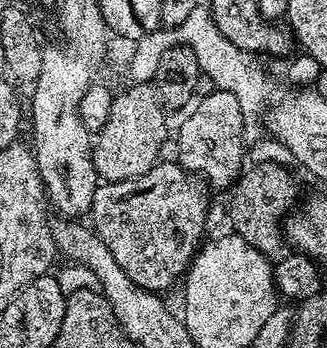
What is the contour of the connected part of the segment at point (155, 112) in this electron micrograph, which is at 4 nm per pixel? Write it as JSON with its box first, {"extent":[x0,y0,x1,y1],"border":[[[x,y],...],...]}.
{"extent":[92,83,168,182],"border":[[[132,83],[125,93],[117,92],[110,103],[110,119],[94,134],[92,162],[101,182],[134,179],[146,175],[161,160],[160,148],[168,137],[165,106],[151,84]]]}

